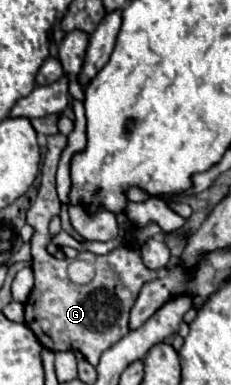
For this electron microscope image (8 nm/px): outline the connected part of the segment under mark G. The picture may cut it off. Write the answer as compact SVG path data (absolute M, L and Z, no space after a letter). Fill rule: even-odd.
M58 133L46 137L46 157L42 165L42 185L38 191L36 201L26 211L26 223L34 229L30 239L32 247L32 269L34 269L34 289L24 303L26 325L38 337L38 341L48 347L50 351L80 351L94 367L100 361L100 355L120 341L128 329L128 315L138 297L138 291L144 283L158 277L156 271L144 267L140 257L140 247L132 243L122 243L106 255L96 255L90 251L80 251L78 257L88 261L96 267L96 275L86 285L76 285L68 279L68 265L70 259L56 259L46 251L46 245L52 239L48 231L50 219L60 215L60 199L56 195L56 167L64 147L68 145L68 137Z

